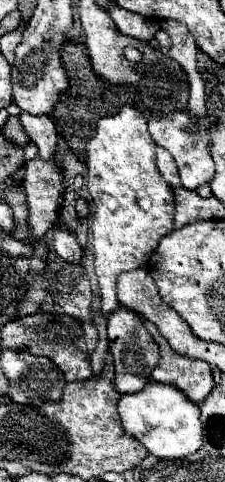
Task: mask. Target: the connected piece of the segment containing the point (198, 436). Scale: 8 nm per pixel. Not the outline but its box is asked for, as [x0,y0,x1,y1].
[119,381,203,459]

